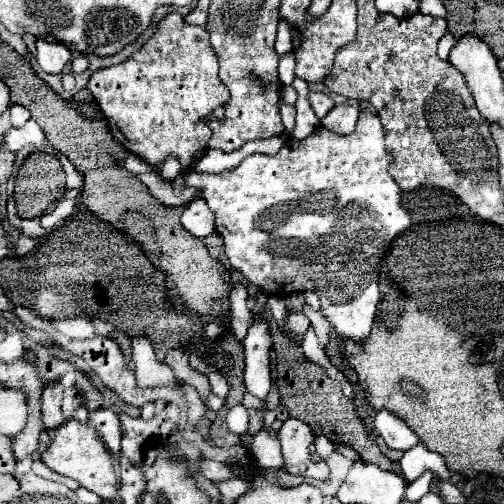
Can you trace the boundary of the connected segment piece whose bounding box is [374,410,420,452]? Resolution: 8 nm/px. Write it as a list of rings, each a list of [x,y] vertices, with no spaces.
[[[380,410],[376,414],[374,428],[390,448],[396,448],[396,450],[404,452],[404,450],[410,450],[416,444],[420,444],[418,436],[404,424],[404,420],[390,414],[388,410]]]

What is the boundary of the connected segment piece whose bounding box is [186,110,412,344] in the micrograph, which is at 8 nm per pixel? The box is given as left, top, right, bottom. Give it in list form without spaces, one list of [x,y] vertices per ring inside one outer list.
[[[362,110],[362,116],[358,118],[358,124],[356,124],[354,132],[348,134],[348,136],[334,134],[328,128],[318,128],[310,136],[306,136],[304,140],[296,140],[294,137],[288,138],[286,146],[276,156],[266,156],[266,154],[252,154],[252,156],[248,156],[232,172],[202,174],[202,172],[190,170],[190,176],[186,176],[186,182],[190,182],[190,186],[202,188],[202,196],[206,198],[206,202],[210,204],[210,210],[216,216],[216,232],[224,238],[226,256],[228,256],[230,264],[236,270],[240,270],[252,284],[256,284],[256,286],[260,286],[260,288],[264,288],[264,290],[268,290],[270,294],[276,294],[276,296],[288,296],[292,292],[314,290],[320,296],[320,306],[322,306],[320,312],[328,318],[328,322],[332,324],[336,334],[340,338],[354,340],[358,344],[366,342],[366,338],[370,336],[370,330],[372,330],[372,324],[374,324],[374,316],[376,316],[376,306],[380,302],[380,292],[378,292],[380,262],[386,258],[390,242],[412,224],[410,212],[406,208],[402,208],[402,190],[394,182],[394,178],[390,176],[390,166],[394,162],[394,156],[386,150],[384,142],[386,142],[386,130],[384,130],[380,118],[374,112],[370,112],[370,110]]]

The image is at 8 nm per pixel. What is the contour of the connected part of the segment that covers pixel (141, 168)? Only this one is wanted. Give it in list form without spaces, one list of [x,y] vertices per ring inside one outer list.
[[[128,154],[128,170],[132,174],[142,174],[142,172],[150,172],[150,166],[144,160],[140,160],[136,154]]]

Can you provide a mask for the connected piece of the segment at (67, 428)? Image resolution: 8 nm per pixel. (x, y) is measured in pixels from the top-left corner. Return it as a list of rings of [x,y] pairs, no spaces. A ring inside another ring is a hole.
[[[68,420],[66,424],[58,426],[56,436],[48,450],[42,454],[42,460],[48,468],[54,472],[74,478],[80,486],[86,490],[98,494],[104,500],[116,500],[118,498],[118,474],[114,466],[114,458],[110,452],[106,452],[106,446],[102,444],[98,432],[90,424],[82,424],[78,420]]]

